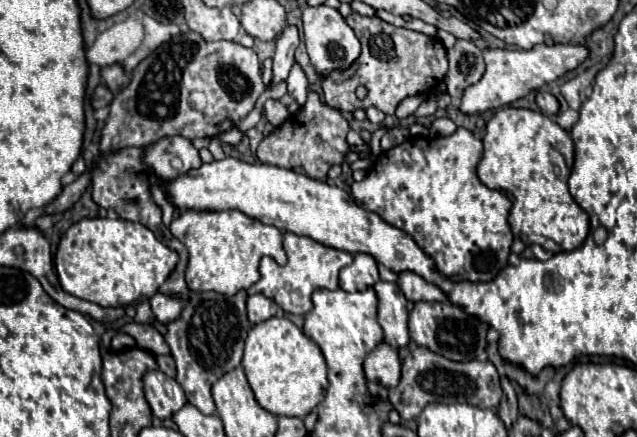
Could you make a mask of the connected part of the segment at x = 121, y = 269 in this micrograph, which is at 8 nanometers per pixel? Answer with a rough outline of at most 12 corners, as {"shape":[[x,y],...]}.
{"shape":[[82,218],[60,286],[100,306],[150,300],[178,254],[142,224]]}

